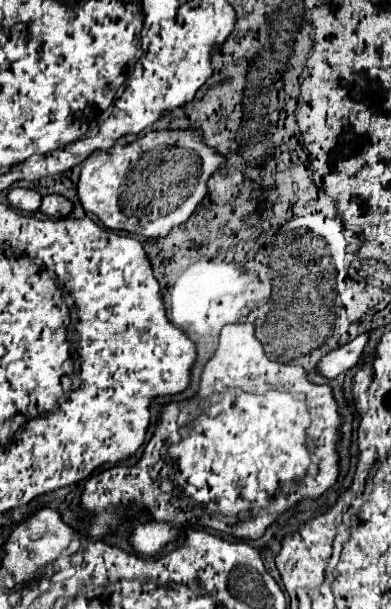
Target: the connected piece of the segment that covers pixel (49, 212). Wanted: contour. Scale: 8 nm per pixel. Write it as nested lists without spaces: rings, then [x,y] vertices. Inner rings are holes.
[[[50,194],[50,196],[44,196],[40,212],[50,218],[62,218],[62,216],[68,216],[72,212],[72,208],[74,208],[74,204],[68,198],[64,198],[60,194]]]

